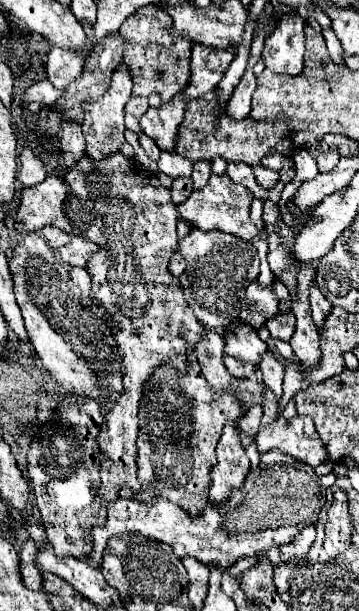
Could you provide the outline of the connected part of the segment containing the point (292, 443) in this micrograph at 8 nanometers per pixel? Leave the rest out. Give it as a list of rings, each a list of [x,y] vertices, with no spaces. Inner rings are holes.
[[[296,415],[294,419],[278,417],[270,427],[260,427],[260,433],[254,439],[256,449],[260,455],[278,449],[302,463],[308,463],[318,477],[328,475],[334,467],[332,459],[328,457],[326,447],[322,445],[312,419]]]

